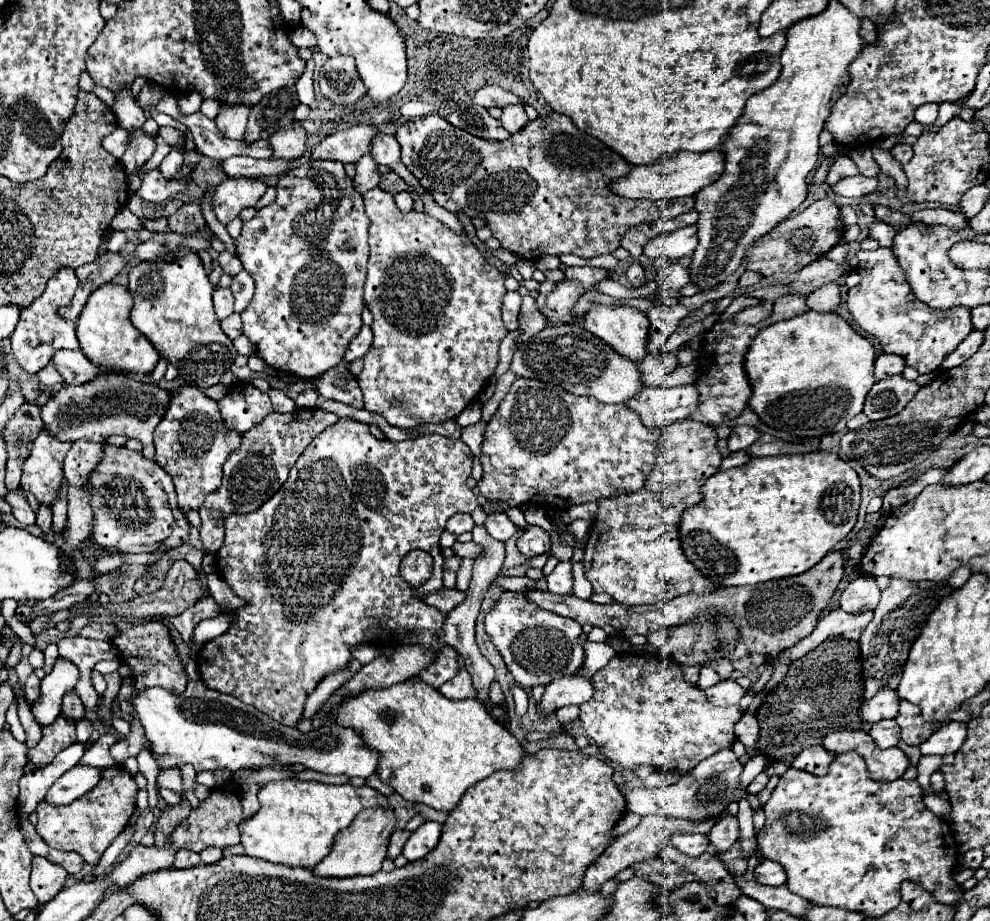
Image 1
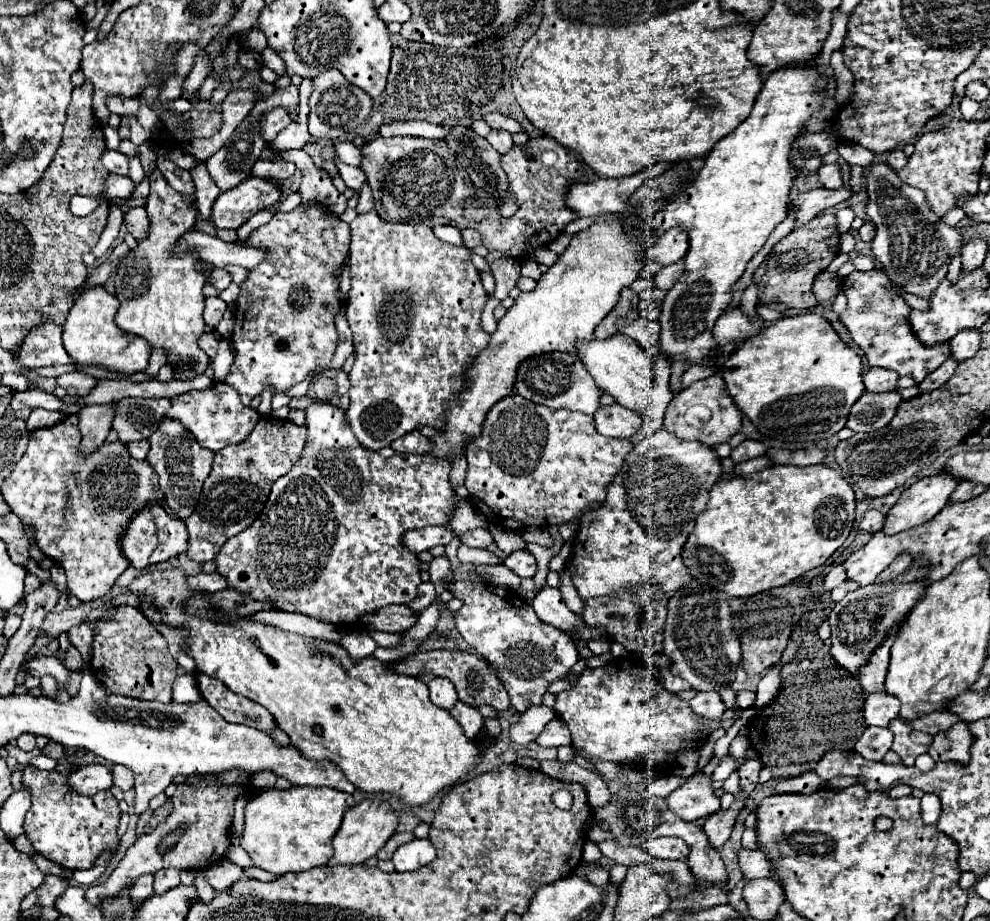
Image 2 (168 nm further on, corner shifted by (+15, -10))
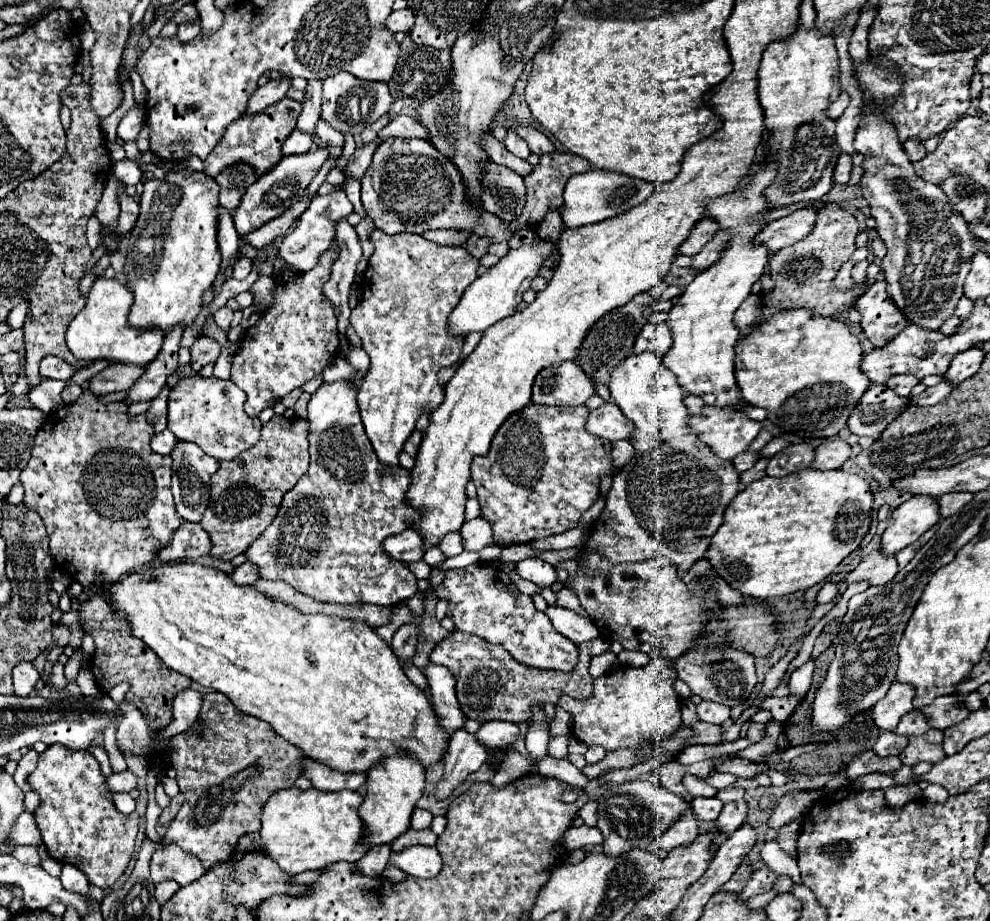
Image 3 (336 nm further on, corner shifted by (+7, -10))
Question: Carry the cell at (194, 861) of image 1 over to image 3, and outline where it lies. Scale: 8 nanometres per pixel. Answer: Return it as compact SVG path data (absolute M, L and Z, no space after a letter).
M162 881L162 883L158 883L156 889L154 889L156 901L158 901L160 905L164 905L164 903L170 899L170 895L172 895L178 887L180 887L180 885L178 885L176 881Z

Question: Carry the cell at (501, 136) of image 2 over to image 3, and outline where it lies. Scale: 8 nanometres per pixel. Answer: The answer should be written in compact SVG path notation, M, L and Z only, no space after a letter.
M508 131L508 135L506 135L506 149L510 151L510 153L514 153L516 157L520 157L520 159L528 159L530 157L530 147L526 145L526 141L516 133L516 131Z

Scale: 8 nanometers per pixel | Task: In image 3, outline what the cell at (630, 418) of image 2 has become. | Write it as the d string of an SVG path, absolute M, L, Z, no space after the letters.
M608 401L602 407L590 411L586 419L586 431L614 443L620 439L628 439L634 431L634 423L630 419L624 419L624 413L614 401Z

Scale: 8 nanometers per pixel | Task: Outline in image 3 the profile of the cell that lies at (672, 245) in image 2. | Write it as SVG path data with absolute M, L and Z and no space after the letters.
M704 217L690 233L690 237L686 239L686 243L680 247L682 255L696 255L696 251L702 251L702 247L714 237L714 233L718 231L716 221L712 217Z

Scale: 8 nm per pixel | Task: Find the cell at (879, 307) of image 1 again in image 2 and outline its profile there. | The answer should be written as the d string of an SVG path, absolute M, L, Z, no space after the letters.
M882 269L872 271L854 271L842 279L842 287L848 305L840 315L840 321L850 331L854 343L864 351L866 361L876 367L886 367L896 371L900 377L908 375L916 383L922 383L926 375L930 375L940 363L944 363L948 355L950 343L936 343L932 347L920 343L916 333L908 323L910 305L894 291L888 275Z

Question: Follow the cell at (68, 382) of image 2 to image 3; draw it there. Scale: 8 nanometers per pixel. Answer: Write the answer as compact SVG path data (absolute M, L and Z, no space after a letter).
M112 363L98 375L90 379L90 389L96 395L106 395L114 391L128 391L140 375L144 375L146 367L140 365L126 365L126 363Z

